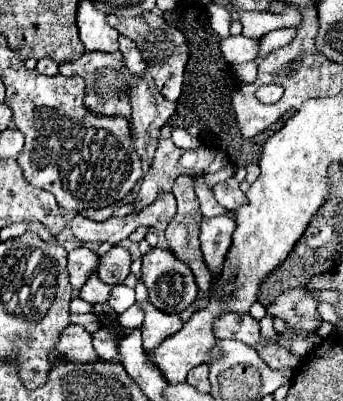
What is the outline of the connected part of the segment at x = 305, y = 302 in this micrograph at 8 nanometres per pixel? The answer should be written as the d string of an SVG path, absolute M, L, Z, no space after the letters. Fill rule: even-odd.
M297 288L281 294L273 304L269 304L267 314L283 318L291 326L293 332L285 334L287 338L295 334L313 334L321 324L321 318L317 314L317 300L311 296L311 292Z

